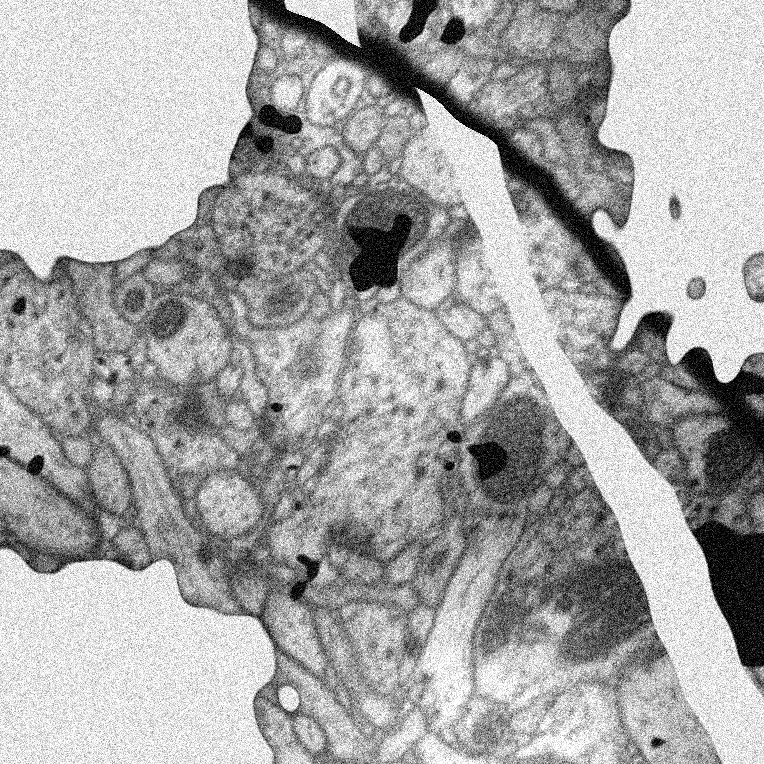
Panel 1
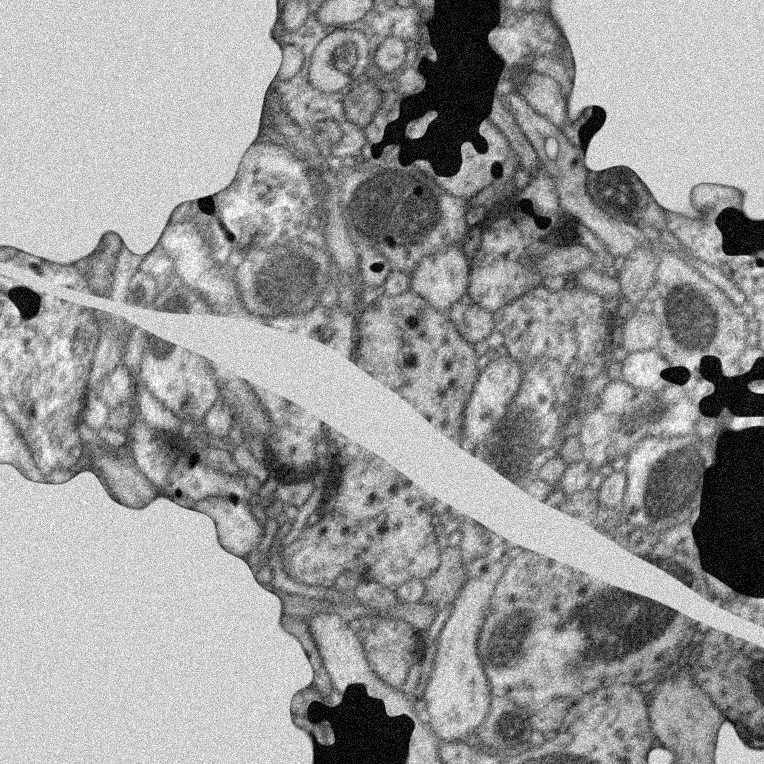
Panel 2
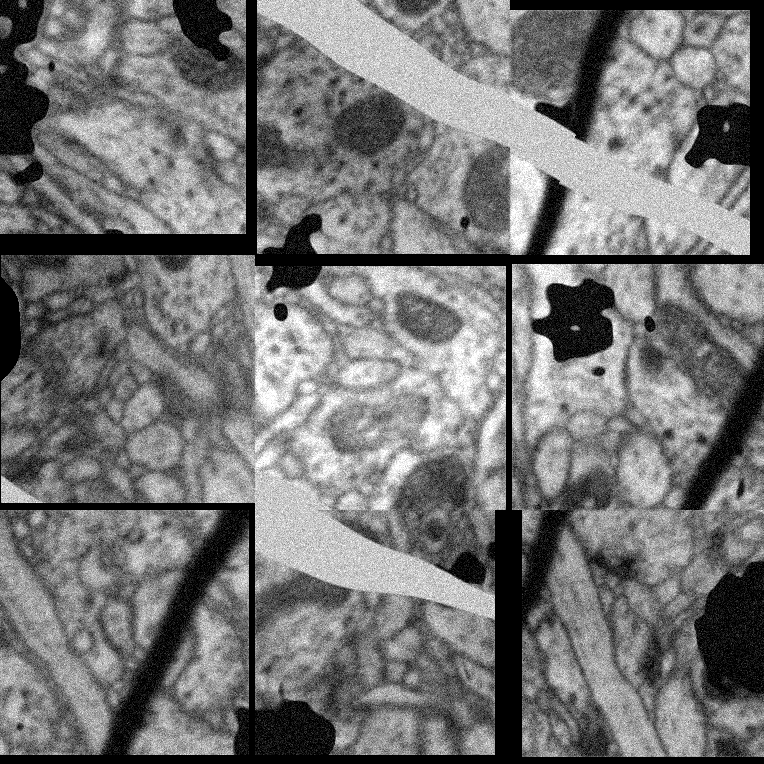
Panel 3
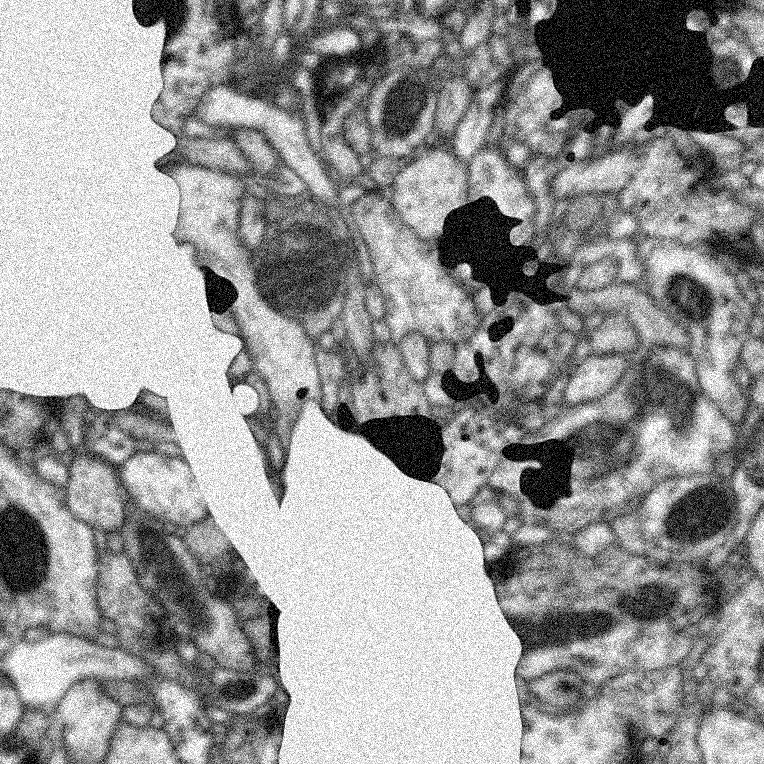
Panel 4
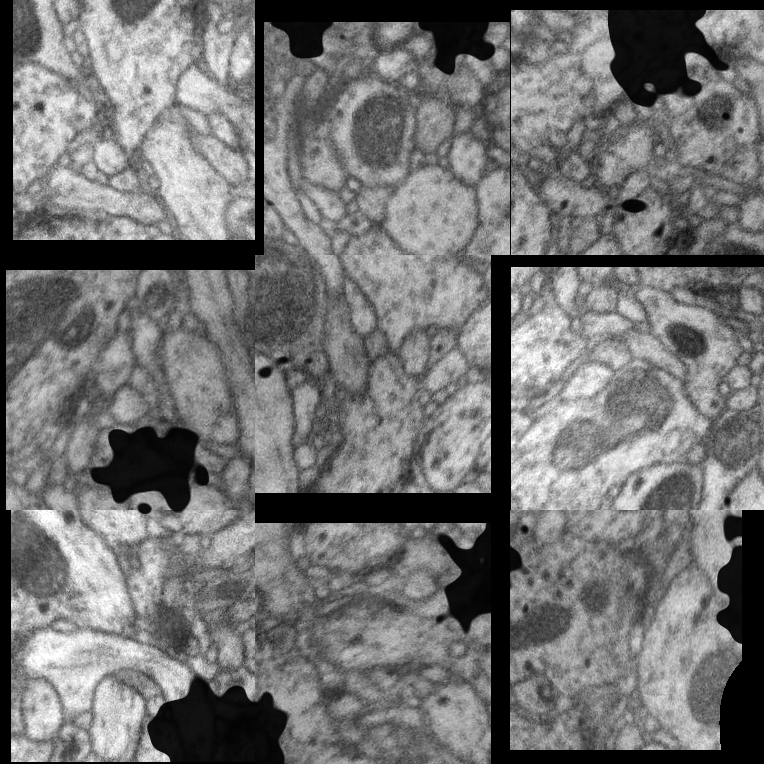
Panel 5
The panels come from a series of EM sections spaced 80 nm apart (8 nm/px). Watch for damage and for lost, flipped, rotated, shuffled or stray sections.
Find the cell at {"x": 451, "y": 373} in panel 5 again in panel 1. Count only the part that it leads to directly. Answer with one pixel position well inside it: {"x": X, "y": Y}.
{"x": 459, "y": 319}

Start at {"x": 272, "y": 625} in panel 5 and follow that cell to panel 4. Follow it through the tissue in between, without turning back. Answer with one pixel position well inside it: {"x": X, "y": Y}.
{"x": 260, "y": 631}

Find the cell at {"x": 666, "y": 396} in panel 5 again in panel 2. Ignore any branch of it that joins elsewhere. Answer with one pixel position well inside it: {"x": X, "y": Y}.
{"x": 624, "y": 416}

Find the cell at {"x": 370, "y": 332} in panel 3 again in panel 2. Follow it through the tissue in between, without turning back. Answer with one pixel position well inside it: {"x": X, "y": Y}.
{"x": 642, "y": 331}

